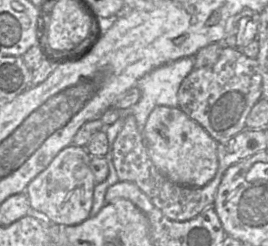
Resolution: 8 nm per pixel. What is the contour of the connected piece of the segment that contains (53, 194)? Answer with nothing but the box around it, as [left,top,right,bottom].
[26,143,96,225]

